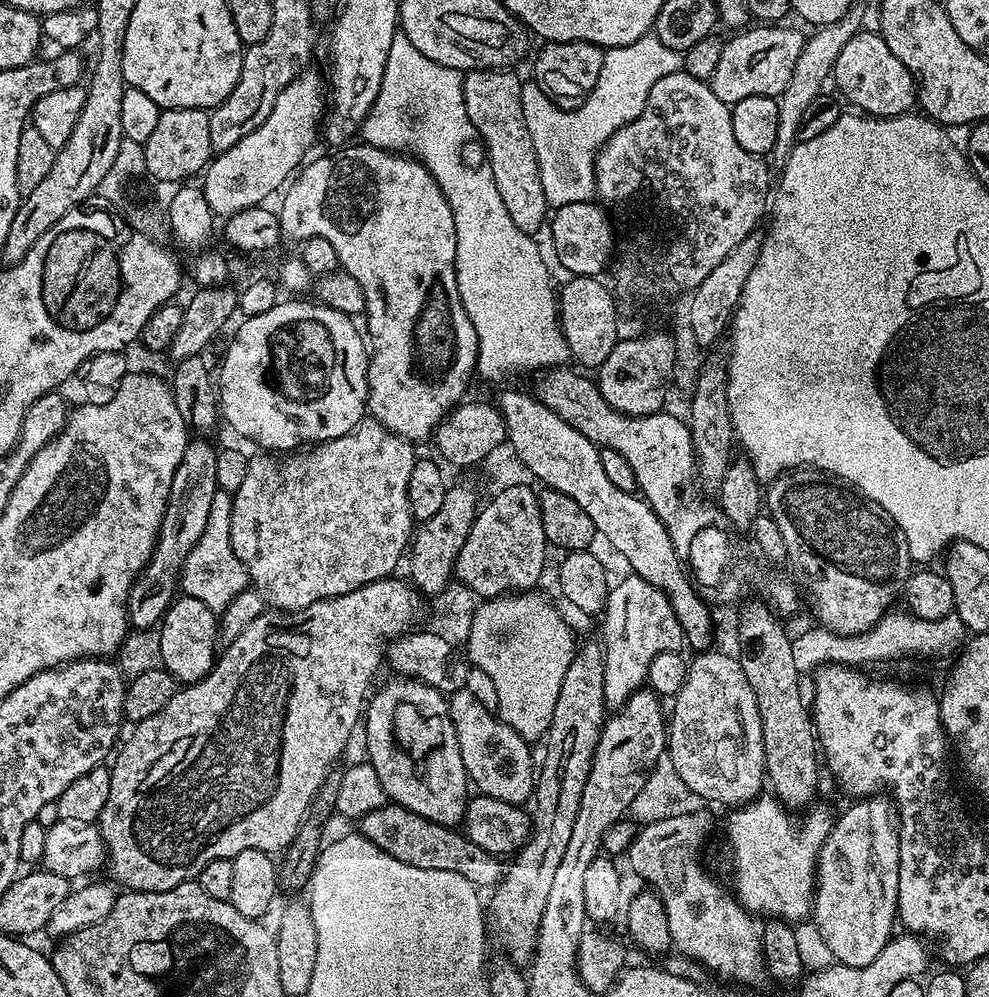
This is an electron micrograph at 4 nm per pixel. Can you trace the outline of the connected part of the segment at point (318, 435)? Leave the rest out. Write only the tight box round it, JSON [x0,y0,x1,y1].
[218,298,369,453]

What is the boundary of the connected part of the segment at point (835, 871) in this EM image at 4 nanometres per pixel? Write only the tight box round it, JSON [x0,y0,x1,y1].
[810,795,900,968]

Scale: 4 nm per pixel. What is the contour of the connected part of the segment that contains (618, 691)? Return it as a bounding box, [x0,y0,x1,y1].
[599,574,686,710]

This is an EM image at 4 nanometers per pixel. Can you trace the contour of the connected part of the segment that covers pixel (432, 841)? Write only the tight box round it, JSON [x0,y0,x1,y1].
[358,803,502,889]

